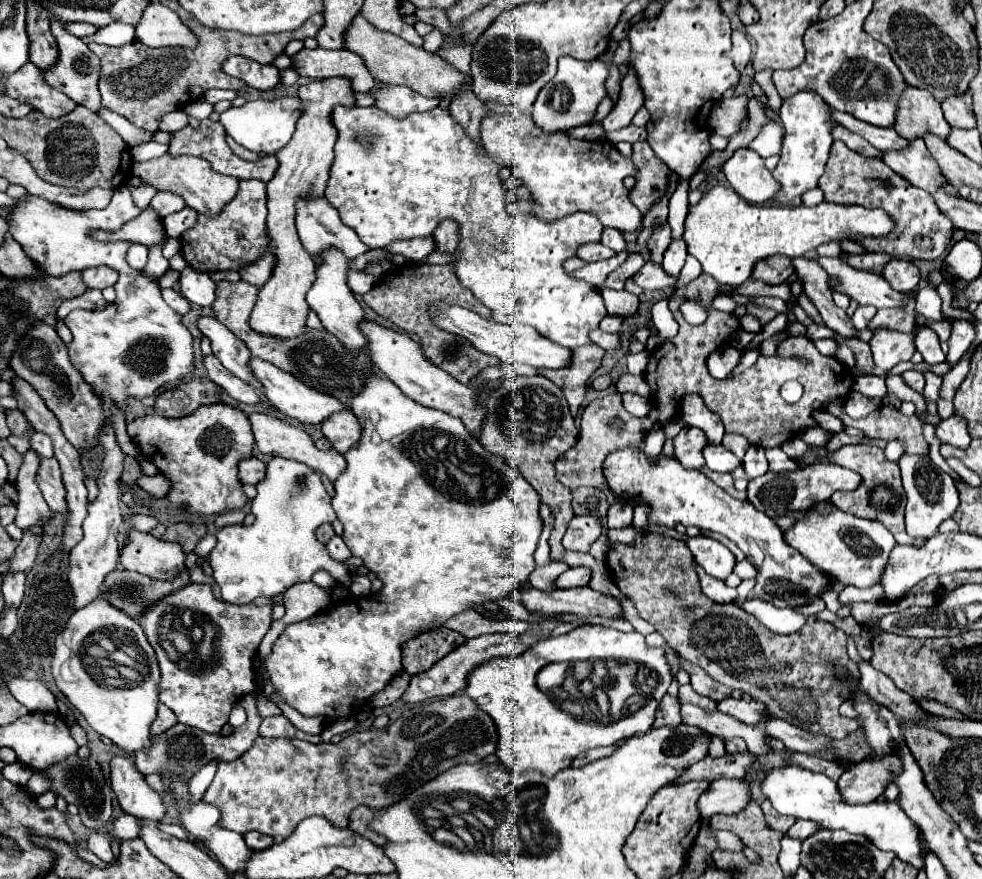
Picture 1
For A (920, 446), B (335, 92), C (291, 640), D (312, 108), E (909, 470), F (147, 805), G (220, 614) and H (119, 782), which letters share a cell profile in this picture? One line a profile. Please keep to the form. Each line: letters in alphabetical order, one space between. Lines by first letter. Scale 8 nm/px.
A
B D
C
E
F H
G

